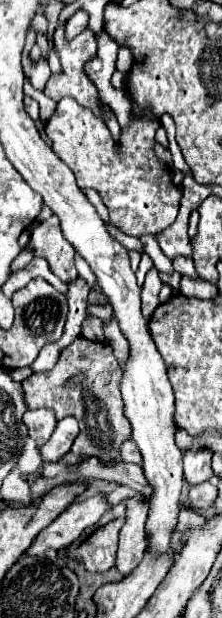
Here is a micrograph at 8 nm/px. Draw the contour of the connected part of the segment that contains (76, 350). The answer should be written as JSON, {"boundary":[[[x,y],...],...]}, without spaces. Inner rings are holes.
{"boundary":[[[77,337],[51,371],[33,373],[23,381],[23,393],[29,409],[49,407],[55,411],[57,419],[75,415],[79,419],[79,435],[71,447],[71,453],[77,457],[99,457],[103,461],[121,461],[119,445],[131,437],[131,425],[123,415],[123,399],[119,391],[121,367],[105,341],[89,341]],[[83,375],[83,381],[75,387],[69,387],[69,379]]]}

